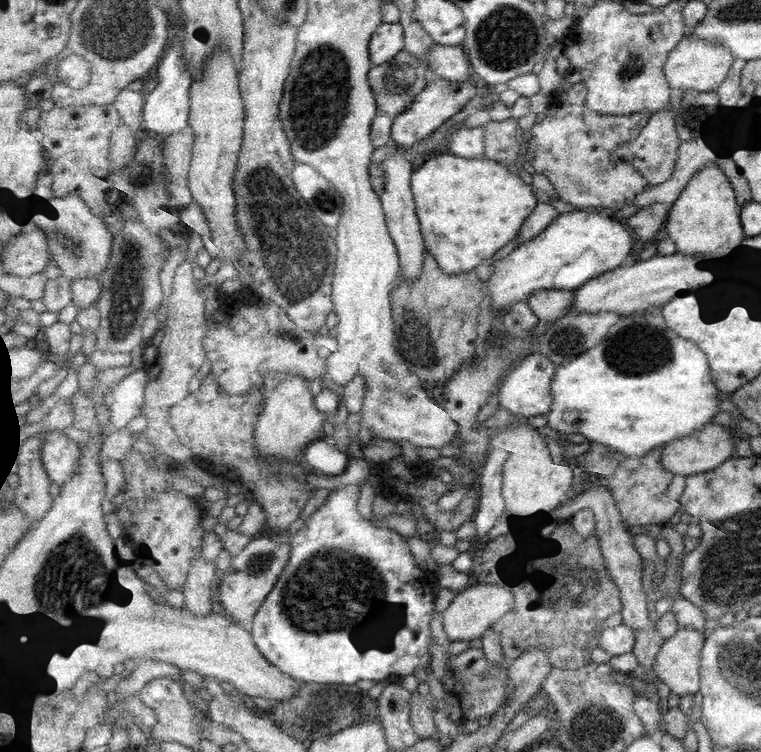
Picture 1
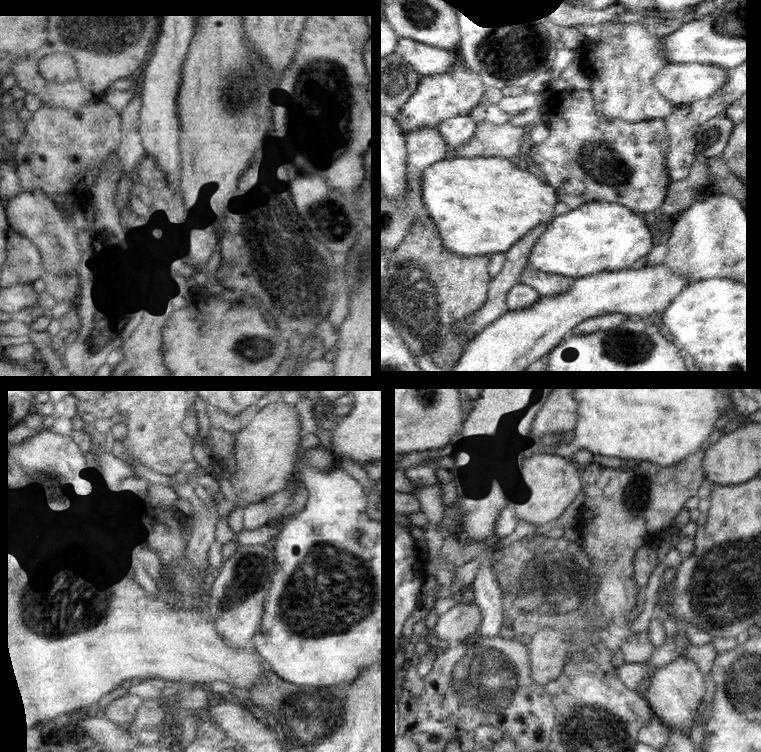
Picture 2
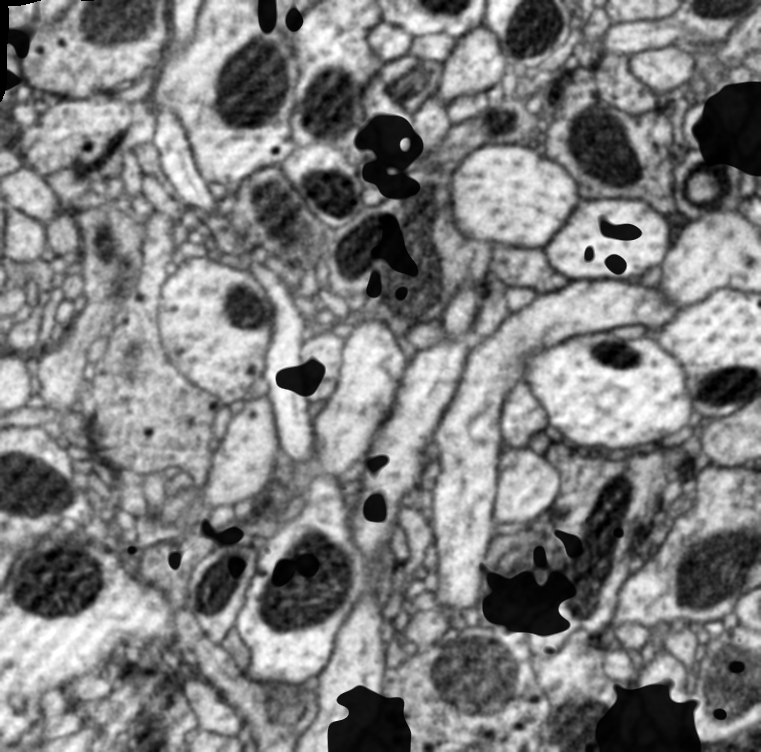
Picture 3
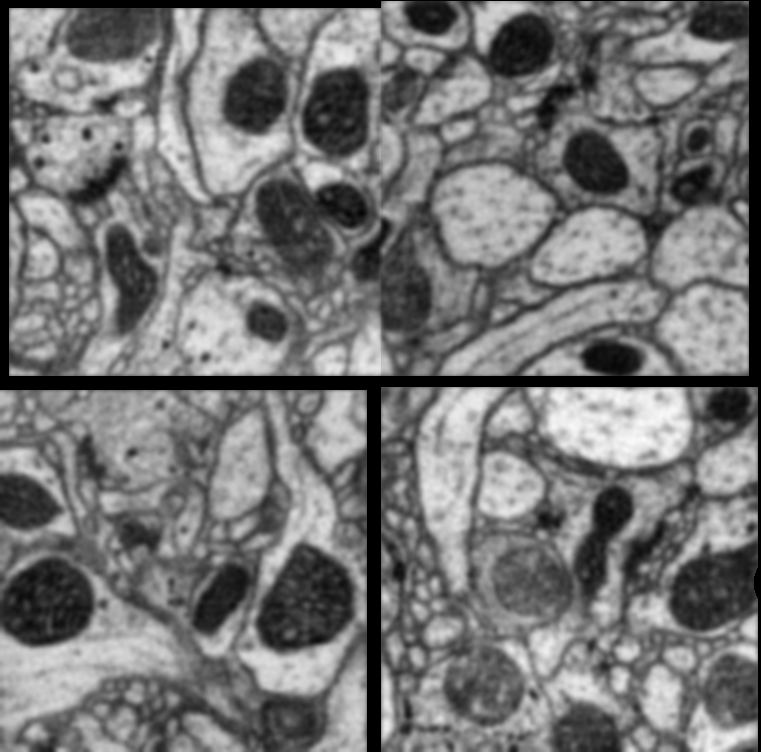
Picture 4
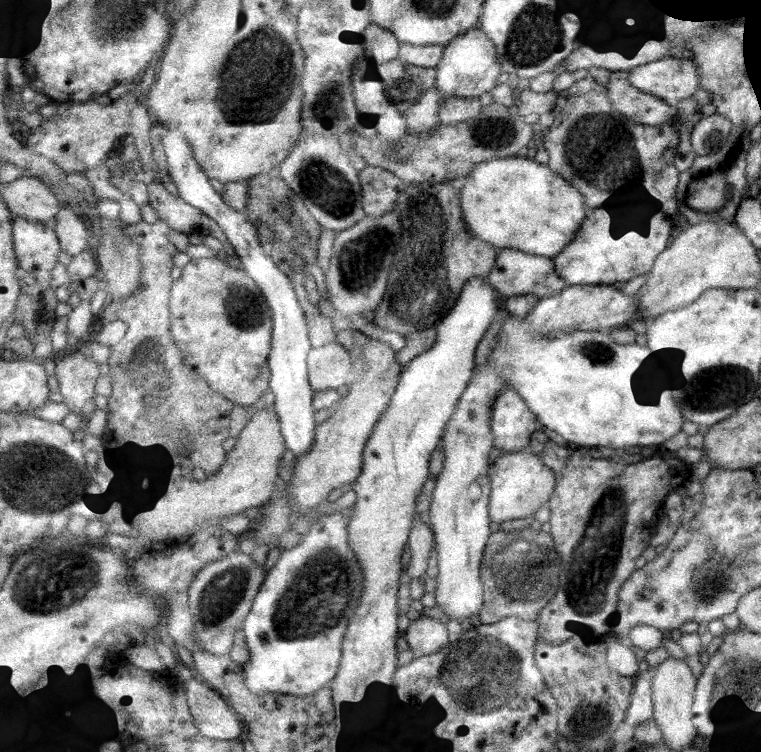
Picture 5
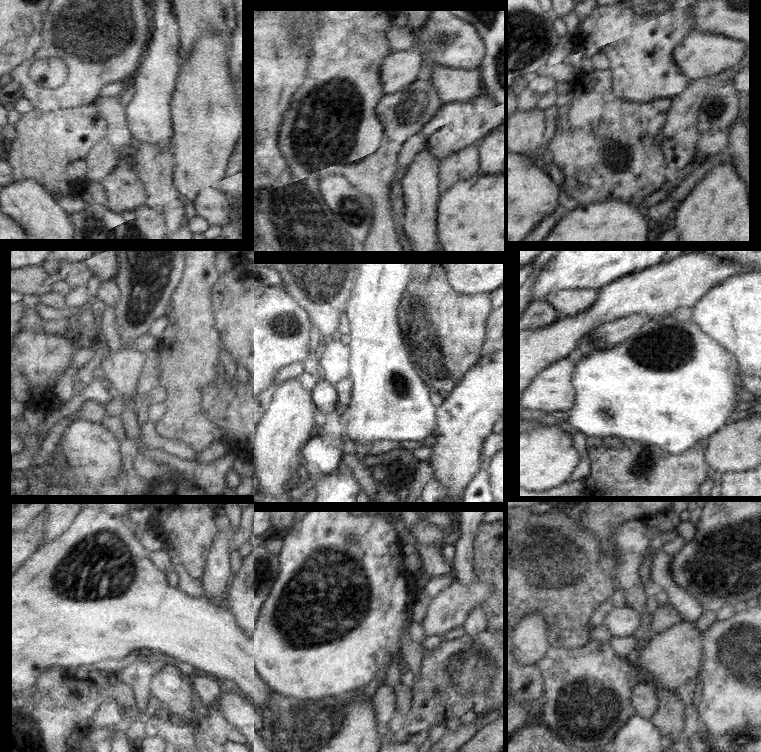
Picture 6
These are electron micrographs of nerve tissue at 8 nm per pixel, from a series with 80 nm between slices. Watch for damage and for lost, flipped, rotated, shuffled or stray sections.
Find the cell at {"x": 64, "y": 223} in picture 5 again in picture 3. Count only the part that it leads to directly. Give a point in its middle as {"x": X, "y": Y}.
{"x": 64, "y": 238}

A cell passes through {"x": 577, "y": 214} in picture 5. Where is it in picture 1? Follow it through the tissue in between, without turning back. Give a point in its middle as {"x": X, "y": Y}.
{"x": 469, "y": 208}

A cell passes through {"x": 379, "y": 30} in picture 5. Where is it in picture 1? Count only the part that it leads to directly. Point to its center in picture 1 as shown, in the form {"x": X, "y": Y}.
{"x": 390, "y": 40}

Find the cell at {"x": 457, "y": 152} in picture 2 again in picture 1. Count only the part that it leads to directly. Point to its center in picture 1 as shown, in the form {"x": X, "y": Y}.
{"x": 502, "y": 139}

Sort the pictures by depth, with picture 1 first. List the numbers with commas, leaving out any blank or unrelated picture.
1, 6, 2, 4, 3, 5

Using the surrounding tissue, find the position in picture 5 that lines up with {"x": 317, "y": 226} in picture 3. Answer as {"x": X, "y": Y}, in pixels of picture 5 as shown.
{"x": 319, "y": 229}

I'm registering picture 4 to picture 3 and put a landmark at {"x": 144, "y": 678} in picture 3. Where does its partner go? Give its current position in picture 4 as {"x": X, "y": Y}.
{"x": 133, "y": 707}

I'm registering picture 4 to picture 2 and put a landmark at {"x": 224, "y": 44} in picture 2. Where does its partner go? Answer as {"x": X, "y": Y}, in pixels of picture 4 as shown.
{"x": 236, "y": 59}

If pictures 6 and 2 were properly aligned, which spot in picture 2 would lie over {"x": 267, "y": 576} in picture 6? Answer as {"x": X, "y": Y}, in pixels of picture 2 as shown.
{"x": 265, "y": 569}

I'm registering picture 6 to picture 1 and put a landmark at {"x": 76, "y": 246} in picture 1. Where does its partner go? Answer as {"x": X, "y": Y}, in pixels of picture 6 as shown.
{"x": 43, "y": 233}

